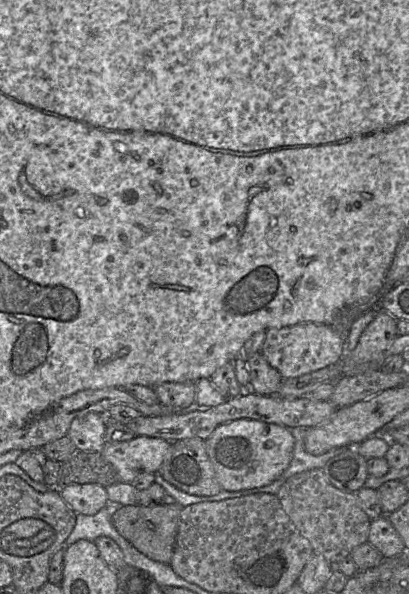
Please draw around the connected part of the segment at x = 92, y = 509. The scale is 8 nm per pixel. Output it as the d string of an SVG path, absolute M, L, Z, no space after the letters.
M69 484L59 491L77 514L95 515L109 504L106 488L98 484Z

